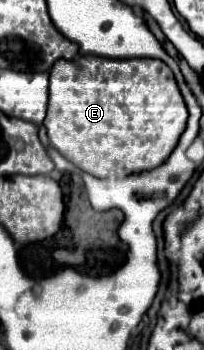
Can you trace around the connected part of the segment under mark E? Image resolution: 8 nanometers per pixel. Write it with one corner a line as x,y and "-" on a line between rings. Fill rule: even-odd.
100,56
58,60
50,70
50,102
44,120
50,144
74,166
96,178
112,178
118,174
130,176
158,168
176,148
188,120
188,110
174,74
170,76
170,70
168,74
162,74
158,66
166,64
152,58
112,60

